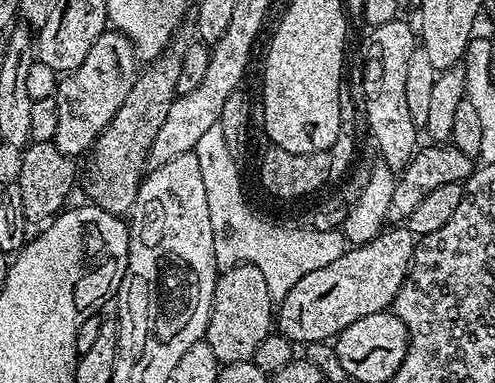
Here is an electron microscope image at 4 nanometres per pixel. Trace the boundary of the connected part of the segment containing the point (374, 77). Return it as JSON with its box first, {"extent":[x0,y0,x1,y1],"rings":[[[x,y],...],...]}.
{"extent":[361,17,419,173],"rings":[[[396,17],[386,24],[374,26],[365,39],[365,64],[361,67],[361,91],[365,94],[365,119],[369,122],[369,131],[377,142],[377,147],[383,163],[394,173],[399,173],[413,159],[413,152],[418,150],[417,135],[419,129],[411,121],[411,113],[407,110],[407,57],[415,46],[415,31],[404,23],[401,17]]]}

